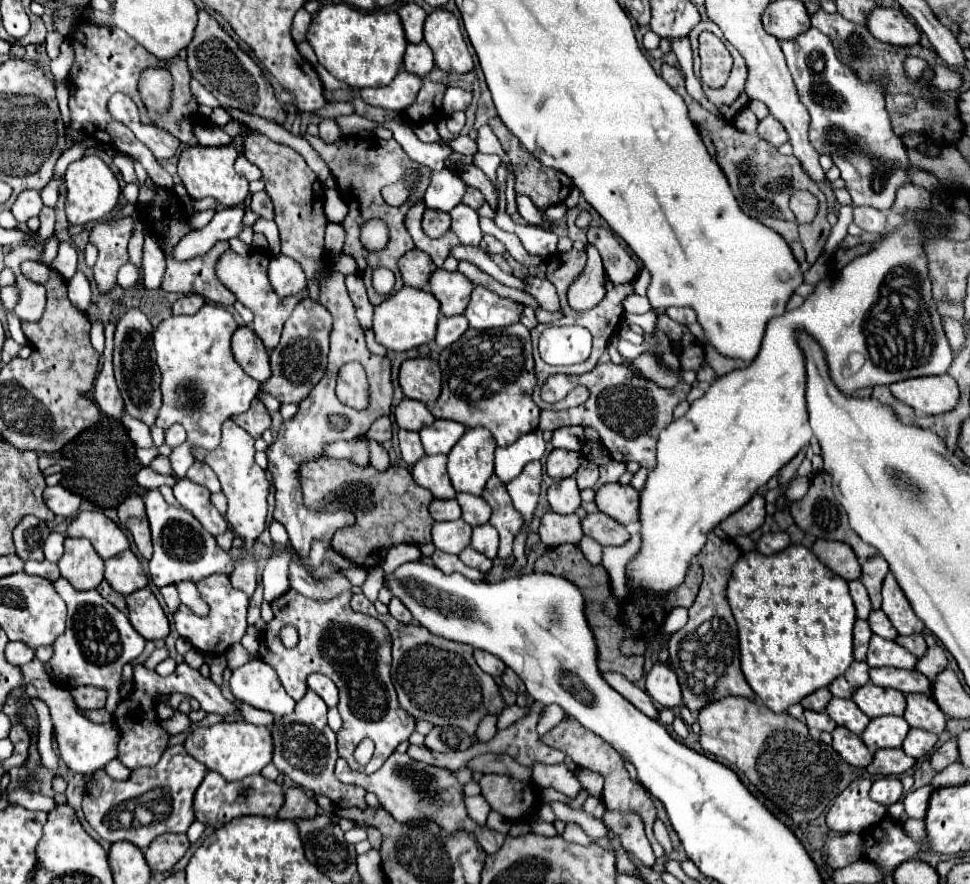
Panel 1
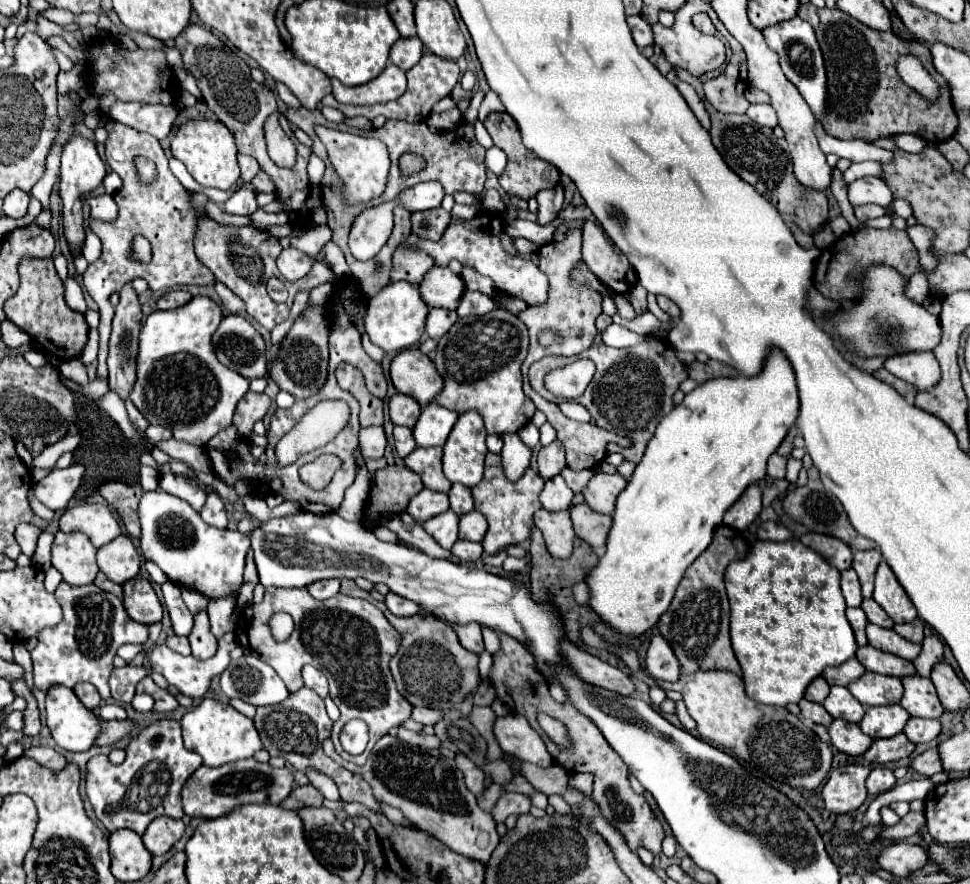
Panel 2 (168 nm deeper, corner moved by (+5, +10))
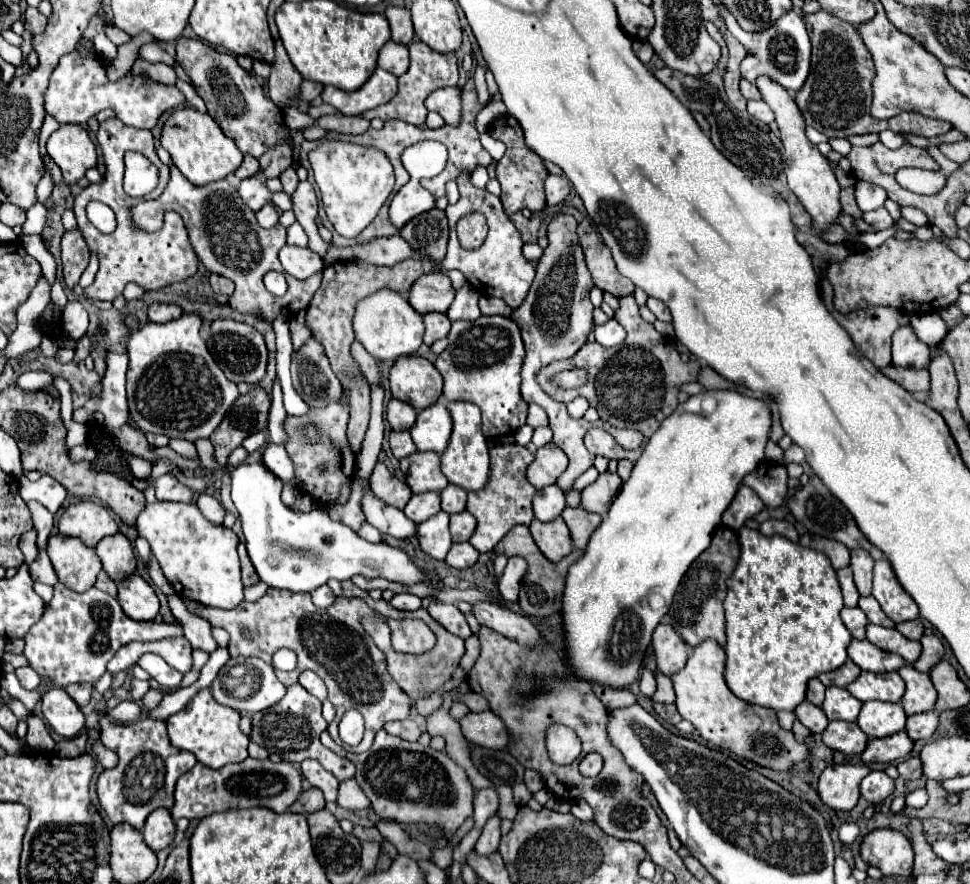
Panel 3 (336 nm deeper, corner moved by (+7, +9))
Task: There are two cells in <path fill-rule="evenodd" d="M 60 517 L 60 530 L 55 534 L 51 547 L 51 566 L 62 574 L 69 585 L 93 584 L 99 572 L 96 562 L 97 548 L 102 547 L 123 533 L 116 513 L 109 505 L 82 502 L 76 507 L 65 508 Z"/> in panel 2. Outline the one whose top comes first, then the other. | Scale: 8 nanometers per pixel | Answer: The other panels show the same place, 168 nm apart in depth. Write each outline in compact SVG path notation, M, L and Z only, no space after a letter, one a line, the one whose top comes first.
M82 502L65 510L59 520L60 531L86 535L96 548L112 542L112 539L123 533L116 513L109 505Z
M79 532L55 534L51 547L51 566L62 574L69 585L93 584L99 572L97 548Z

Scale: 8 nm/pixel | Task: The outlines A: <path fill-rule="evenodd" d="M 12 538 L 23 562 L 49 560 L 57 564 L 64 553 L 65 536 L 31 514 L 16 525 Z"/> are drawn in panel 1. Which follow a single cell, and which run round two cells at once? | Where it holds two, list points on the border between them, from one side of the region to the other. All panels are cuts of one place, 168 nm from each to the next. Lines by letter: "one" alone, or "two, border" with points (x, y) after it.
A: two, border (51, 528), (43, 544), (45, 559)

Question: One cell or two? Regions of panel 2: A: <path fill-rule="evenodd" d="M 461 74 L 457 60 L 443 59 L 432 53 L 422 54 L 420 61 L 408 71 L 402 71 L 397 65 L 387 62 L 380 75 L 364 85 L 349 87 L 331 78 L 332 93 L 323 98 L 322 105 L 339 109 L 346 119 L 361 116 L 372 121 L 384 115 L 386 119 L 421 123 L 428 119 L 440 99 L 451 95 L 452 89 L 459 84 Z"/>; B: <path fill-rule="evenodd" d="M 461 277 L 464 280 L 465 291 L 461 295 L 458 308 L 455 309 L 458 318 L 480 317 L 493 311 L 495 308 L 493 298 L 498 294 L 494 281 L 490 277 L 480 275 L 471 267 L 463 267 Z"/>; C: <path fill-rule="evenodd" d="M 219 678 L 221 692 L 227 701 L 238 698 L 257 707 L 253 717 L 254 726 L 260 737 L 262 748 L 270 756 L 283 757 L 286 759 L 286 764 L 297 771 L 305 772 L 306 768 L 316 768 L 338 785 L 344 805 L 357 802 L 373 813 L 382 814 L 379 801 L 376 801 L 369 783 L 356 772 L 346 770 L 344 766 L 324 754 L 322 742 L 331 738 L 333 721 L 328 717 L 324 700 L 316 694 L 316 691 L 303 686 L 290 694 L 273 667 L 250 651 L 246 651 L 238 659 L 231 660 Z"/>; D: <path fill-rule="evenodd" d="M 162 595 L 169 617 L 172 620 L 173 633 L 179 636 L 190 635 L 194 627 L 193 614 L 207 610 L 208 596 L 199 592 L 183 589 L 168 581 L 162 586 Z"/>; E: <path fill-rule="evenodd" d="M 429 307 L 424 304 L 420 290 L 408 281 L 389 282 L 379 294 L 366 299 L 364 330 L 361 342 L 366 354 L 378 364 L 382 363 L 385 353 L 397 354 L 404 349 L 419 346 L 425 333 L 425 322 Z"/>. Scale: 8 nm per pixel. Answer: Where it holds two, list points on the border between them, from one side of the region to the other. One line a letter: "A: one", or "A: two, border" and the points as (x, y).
A: two, border (405, 71), (405, 90), (397, 98), (387, 102), (368, 105), (346, 104), (330, 94)
B: two, border (465, 290), (478, 290), (493, 297)
C: two, border (290, 695), (276, 704), (261, 705), (257, 708)
D: two, border (181, 588), (181, 599), (193, 613)
E: two, border (365, 331), (368, 339), (385, 352)

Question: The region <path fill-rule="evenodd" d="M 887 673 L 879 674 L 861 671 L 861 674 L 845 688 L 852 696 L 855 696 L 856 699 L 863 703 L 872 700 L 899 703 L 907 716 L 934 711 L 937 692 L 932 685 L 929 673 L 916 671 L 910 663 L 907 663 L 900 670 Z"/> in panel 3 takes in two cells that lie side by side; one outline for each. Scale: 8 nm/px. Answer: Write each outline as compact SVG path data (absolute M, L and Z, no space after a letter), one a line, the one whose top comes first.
M910 663L897 672L905 682L905 692L899 704L907 716L934 711L937 692L929 673L916 671Z
M861 671L861 674L845 688L863 703L872 700L900 703L905 692L905 682L897 671L887 673Z

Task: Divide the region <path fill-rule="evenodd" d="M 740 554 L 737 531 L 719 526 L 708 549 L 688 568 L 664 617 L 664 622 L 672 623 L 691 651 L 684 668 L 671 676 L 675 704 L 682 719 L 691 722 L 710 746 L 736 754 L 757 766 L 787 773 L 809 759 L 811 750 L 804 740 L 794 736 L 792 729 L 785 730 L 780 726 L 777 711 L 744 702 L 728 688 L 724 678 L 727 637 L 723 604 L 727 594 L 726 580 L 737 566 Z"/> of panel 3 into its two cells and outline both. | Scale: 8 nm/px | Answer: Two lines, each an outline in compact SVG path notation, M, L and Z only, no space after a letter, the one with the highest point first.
M721 525L712 535L708 549L696 558L678 585L664 622L672 623L676 633L687 645L688 651L692 651L709 639L714 640L719 647L725 649L727 637L723 604L727 594L726 580L737 566L740 554L741 547L737 531Z
M705 640L690 652L684 668L671 676L675 704L682 719L691 722L710 746L779 773L790 772L792 767L809 759L811 750L804 740L794 736L792 729L780 726L777 711L744 702L734 695L726 684L725 670L725 649L714 640Z

